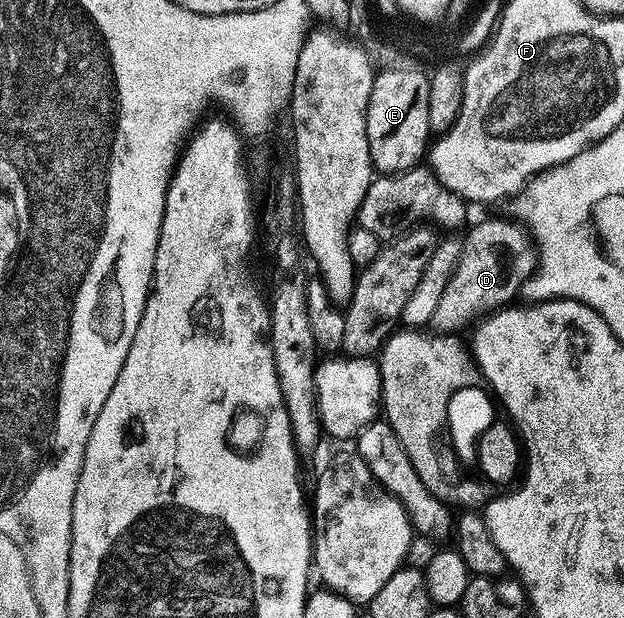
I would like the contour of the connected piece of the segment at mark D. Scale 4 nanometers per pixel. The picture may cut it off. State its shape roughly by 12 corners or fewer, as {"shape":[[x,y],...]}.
{"shape":[[525,227],[464,231],[431,323],[445,336],[508,307],[537,267]]}

